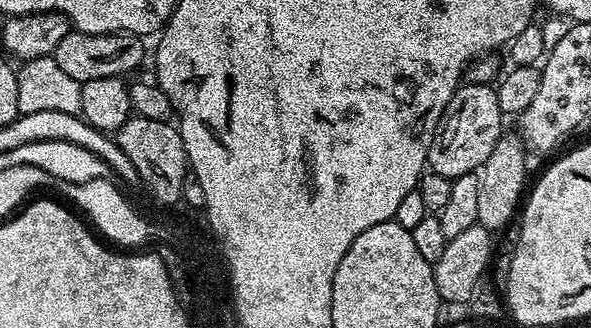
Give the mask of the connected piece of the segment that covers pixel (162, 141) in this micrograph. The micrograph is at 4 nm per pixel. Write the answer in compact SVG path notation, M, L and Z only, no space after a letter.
M137 115L127 116L122 126L116 130L116 140L120 151L124 151L128 159L132 159L132 167L136 167L139 182L143 186L146 184L145 192L150 192L149 196L159 206L179 204L182 201L182 192L177 187L183 182L182 172L188 168L186 152L182 137L170 121L144 119Z

